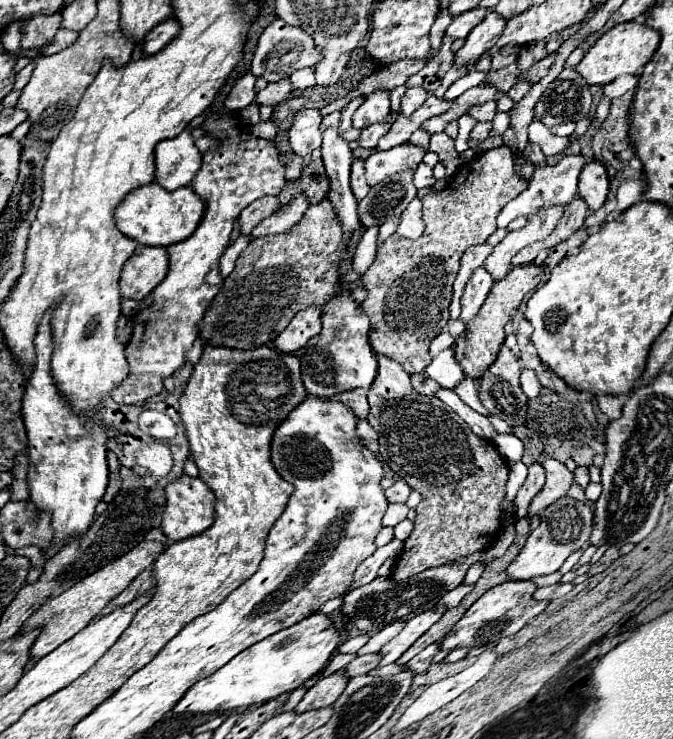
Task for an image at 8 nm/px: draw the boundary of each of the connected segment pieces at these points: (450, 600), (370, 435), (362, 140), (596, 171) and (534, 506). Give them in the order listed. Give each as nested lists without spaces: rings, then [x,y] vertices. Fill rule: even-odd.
[[[459,584],[459,586],[453,588],[451,592],[447,592],[447,594],[443,596],[443,600],[439,600],[439,606],[453,608],[453,606],[457,606],[457,604],[463,600],[463,596],[469,594],[469,592],[471,592],[471,586],[469,586],[469,584]]]
[[[357,420],[357,436],[359,436],[363,446],[367,446],[371,452],[377,452],[377,448],[379,448],[377,446],[377,434],[365,420]]]
[[[387,118],[383,124],[373,124],[371,128],[363,128],[363,130],[361,130],[361,136],[359,136],[359,140],[357,140],[359,146],[361,146],[361,148],[375,148],[377,142],[379,142],[379,138],[387,134],[389,126],[391,126],[391,118]]]
[[[593,160],[583,166],[583,172],[579,174],[579,198],[585,200],[589,210],[599,210],[607,198],[609,192],[609,178],[607,170],[601,162]]]
[[[545,458],[541,466],[545,468],[547,482],[545,482],[543,492],[539,492],[539,496],[535,496],[535,500],[531,502],[531,516],[537,516],[551,502],[565,496],[567,490],[571,488],[571,484],[573,484],[573,474],[565,468],[563,462],[553,460],[553,458]]]

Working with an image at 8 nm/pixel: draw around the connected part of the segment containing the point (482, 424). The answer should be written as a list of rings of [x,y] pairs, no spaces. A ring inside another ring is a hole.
[[[437,388],[435,390],[435,396],[441,400],[441,402],[447,402],[467,424],[469,428],[479,436],[479,438],[487,438],[487,440],[493,440],[497,436],[497,430],[491,426],[489,418],[481,416],[479,412],[471,410],[453,390],[445,390],[445,388]]]

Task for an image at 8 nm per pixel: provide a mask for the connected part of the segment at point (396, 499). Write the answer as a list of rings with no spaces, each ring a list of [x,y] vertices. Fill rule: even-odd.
[[[397,480],[391,488],[385,490],[385,498],[389,504],[401,504],[407,500],[411,488],[407,488],[407,484],[403,484],[403,480]]]

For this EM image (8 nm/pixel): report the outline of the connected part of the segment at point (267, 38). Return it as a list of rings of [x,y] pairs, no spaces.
[[[277,18],[263,30],[263,34],[257,42],[257,50],[255,50],[253,64],[251,64],[251,74],[257,78],[265,78],[267,82],[277,82],[277,80],[289,78],[293,72],[297,72],[301,68],[315,66],[319,62],[319,58],[321,56],[313,44],[313,38],[303,28],[289,26],[285,20]]]

